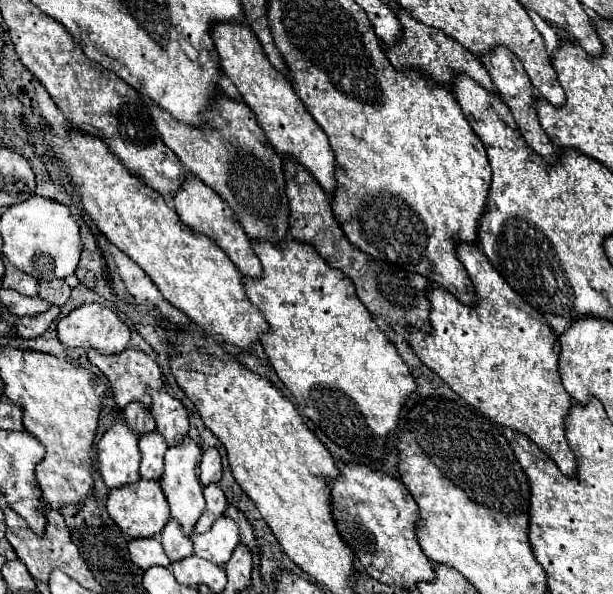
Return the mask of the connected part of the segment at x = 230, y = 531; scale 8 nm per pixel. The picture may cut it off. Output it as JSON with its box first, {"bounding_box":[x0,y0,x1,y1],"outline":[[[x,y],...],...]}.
{"bounding_box":[192,516,240,566],"outline":[[[220,516],[208,532],[194,536],[192,542],[196,556],[210,560],[218,566],[224,566],[230,560],[234,548],[240,544],[238,526],[234,520]]]}

